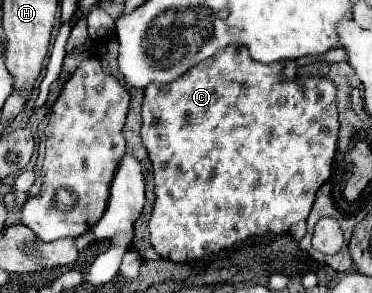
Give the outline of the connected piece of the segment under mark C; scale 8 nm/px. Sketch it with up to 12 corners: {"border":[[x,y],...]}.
{"border":[[227,45],[147,85],[151,245],[307,219],[335,85]]}

